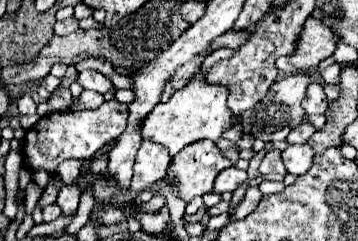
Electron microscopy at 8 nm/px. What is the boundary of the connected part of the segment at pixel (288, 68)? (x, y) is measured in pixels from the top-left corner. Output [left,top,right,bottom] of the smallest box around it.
[276,16,338,74]

